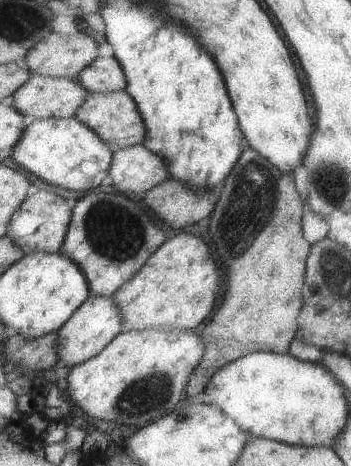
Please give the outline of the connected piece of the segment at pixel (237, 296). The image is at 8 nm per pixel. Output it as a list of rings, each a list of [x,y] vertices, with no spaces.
[[[244,146],[238,168],[228,176],[218,208],[212,214],[210,232],[214,234],[218,256],[224,256],[226,260],[226,300],[224,304],[218,304],[218,310],[205,325],[203,335],[207,349],[187,386],[190,403],[208,388],[214,374],[231,361],[256,351],[290,352],[290,346],[301,329],[299,315],[305,303],[305,278],[311,249],[302,223],[304,201],[298,194],[293,172],[282,172],[252,146]]]

